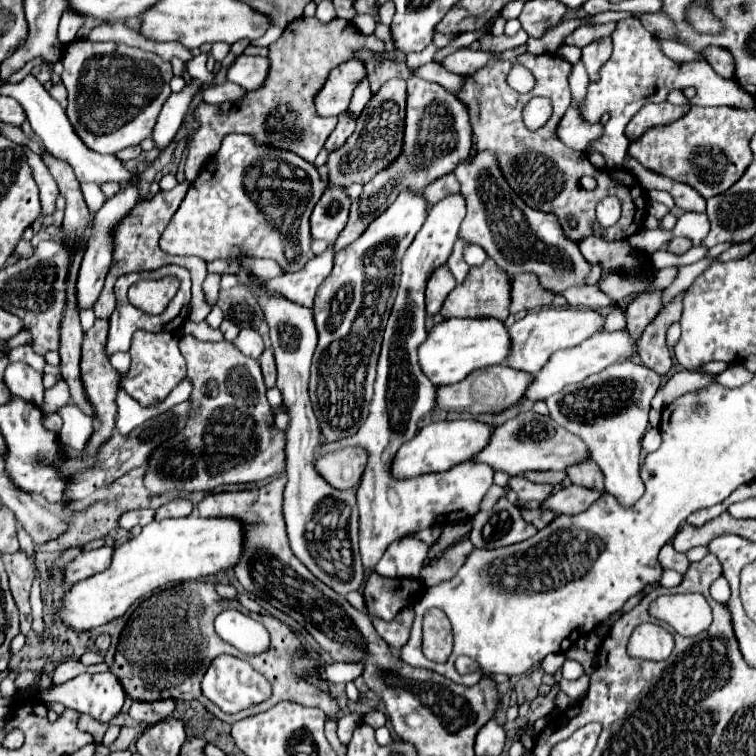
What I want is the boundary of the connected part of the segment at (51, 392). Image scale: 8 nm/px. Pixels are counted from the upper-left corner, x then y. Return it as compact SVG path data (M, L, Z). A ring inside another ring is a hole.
M59 379L59 383L57 383L55 387L51 387L51 389L45 391L45 401L43 401L41 411L43 411L45 415L57 413L57 409L59 409L59 407L65 407L65 405L69 403L69 399L71 399L71 397L69 397L69 389L67 389L65 381Z

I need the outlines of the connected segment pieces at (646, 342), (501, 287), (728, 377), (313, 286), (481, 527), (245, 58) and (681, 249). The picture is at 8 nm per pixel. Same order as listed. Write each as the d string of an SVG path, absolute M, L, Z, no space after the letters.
M677 295L673 299L673 303L669 303L653 319L653 323L643 331L643 335L639 339L639 357L641 357L643 365L657 371L659 375L667 375L667 371L671 369L671 357L669 357L665 333L667 333L667 327L673 321L679 321L679 317L681 317L681 297L683 295Z
M487 259L483 265L471 267L467 279L447 295L443 309L441 309L441 317L443 319L451 319L451 317L469 317L469 319L495 317L495 319L505 321L509 315L509 303L511 303L509 291L511 291L509 275L505 271L501 271L493 259Z
M741 363L731 365L727 371L723 371L717 377L713 377L713 375L709 375L709 377L711 377L711 381L717 381L717 383L721 383L725 387L741 387L741 385L745 385L745 383L749 383L753 379L753 375Z
M329 245L323 253L309 259L303 269L299 269L295 273L287 273L283 277L263 279L261 283L269 291L279 291L287 299L291 299L291 301L295 301L299 305L311 307L315 291L319 289L323 279L327 279L327 275L331 273L333 255L335 255L335 249L333 249L333 245Z
M505 487L503 497L493 505L491 511L479 511L473 519L473 529L469 539L475 547L497 549L525 541L537 533L535 527L523 521L519 509L507 499L509 487Z
M239 55L235 63L227 71L227 81L237 83L245 91L253 91L263 85L263 79L269 73L269 61L267 57L259 55Z
M675 237L671 243L669 243L669 251L673 251L673 253L677 253L677 255L681 255L681 253L685 253L685 251L689 251L693 247L693 243L691 243L691 239L683 239L683 237Z

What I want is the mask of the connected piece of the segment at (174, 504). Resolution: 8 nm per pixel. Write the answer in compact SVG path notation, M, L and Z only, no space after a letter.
M173 499L157 509L155 519L167 519L167 517L187 517L193 513L193 503L187 499Z

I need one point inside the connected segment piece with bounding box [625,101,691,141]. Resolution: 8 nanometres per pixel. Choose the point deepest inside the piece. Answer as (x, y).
(653, 114)

